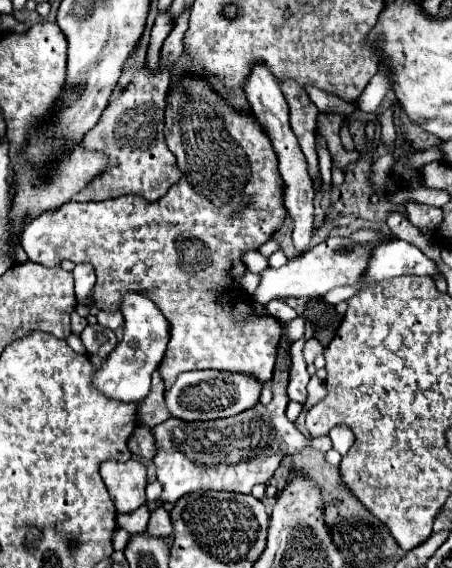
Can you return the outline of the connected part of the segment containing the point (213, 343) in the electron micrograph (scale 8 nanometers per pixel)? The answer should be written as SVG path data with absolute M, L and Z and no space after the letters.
M187 72L179 74L167 96L167 106L171 120L165 128L165 142L175 154L183 176L163 198L147 202L139 196L119 196L87 204L67 202L67 206L47 210L47 214L27 222L21 246L31 262L43 266L57 266L61 260L93 264L97 282L91 290L89 304L99 310L119 310L121 298L131 292L153 300L155 306L163 310L163 316L171 326L165 358L159 364L165 390L171 388L179 374L205 368L247 372L261 382L269 382L277 360L281 324L275 318L231 322L231 306L239 302L239 298L247 298L247 294L239 288L239 282L247 272L243 254L259 250L259 246L283 226L287 216L283 206L283 178L279 178L279 168L275 166L271 140L263 134L263 126L259 126L249 112L229 106L225 98L209 88L205 78L195 78Z

